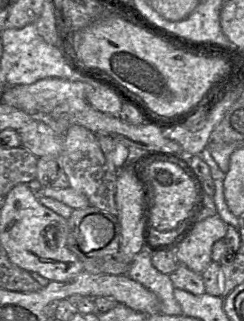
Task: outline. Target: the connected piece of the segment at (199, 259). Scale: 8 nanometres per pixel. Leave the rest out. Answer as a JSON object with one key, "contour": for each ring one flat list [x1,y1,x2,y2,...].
{"contour":[[218,214,204,220,192,219,168,250,173,251,180,264,202,274,212,262,213,244,226,235,227,223]]}

